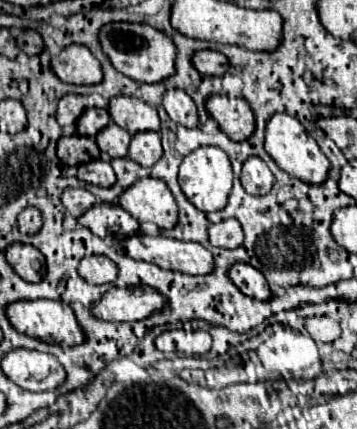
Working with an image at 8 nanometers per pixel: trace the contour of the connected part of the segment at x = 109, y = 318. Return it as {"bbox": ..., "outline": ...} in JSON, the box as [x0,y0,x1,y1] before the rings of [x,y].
{"bbox":[92,288,164,322],"outline":[[[110,288],[94,306],[92,314],[106,322],[134,322],[144,320],[164,306],[164,296],[154,288]]]}

